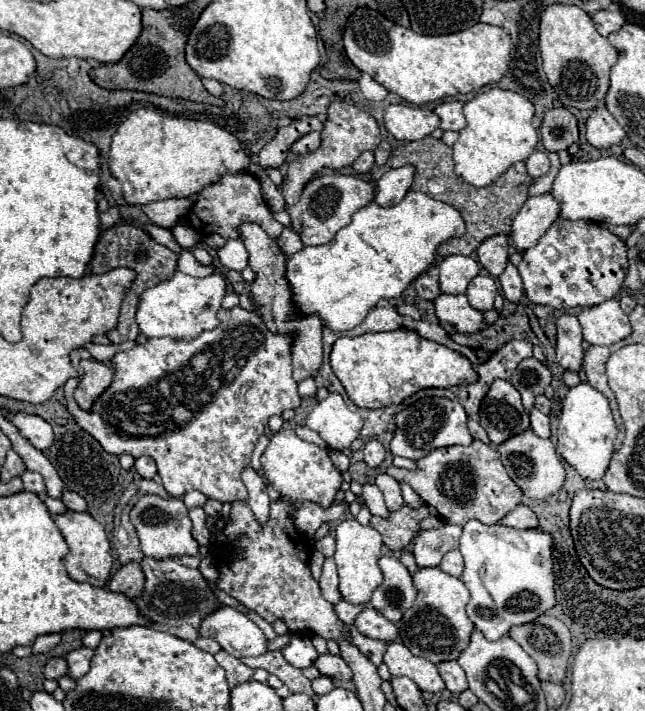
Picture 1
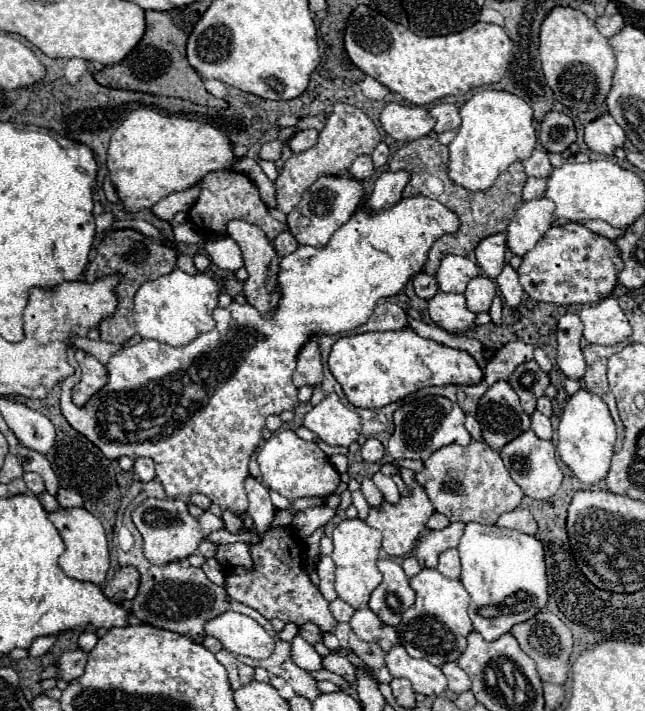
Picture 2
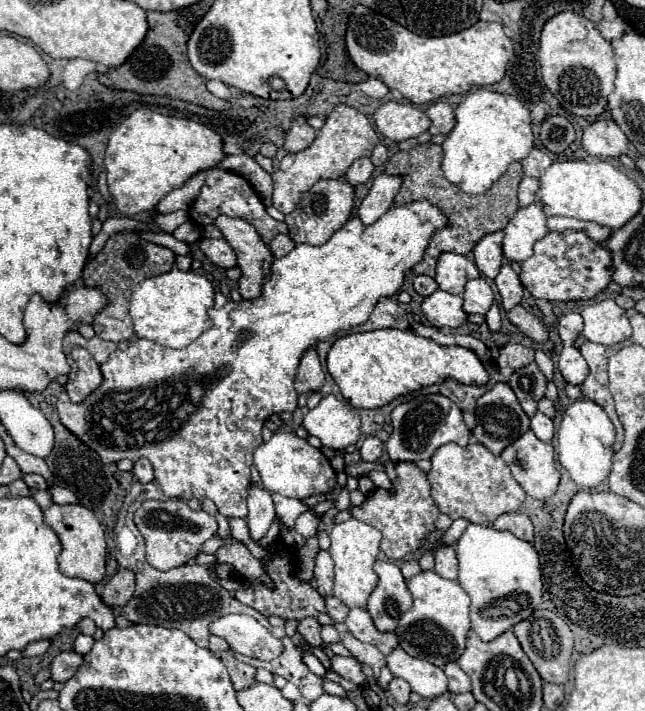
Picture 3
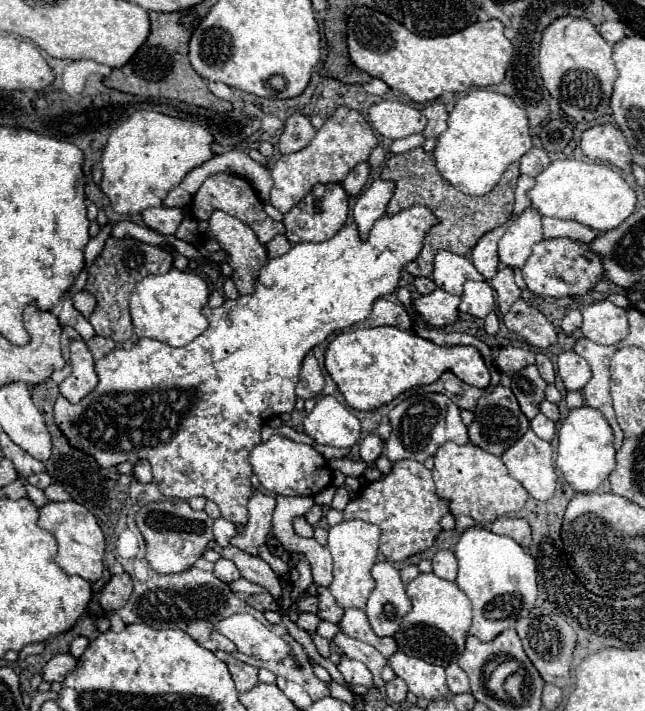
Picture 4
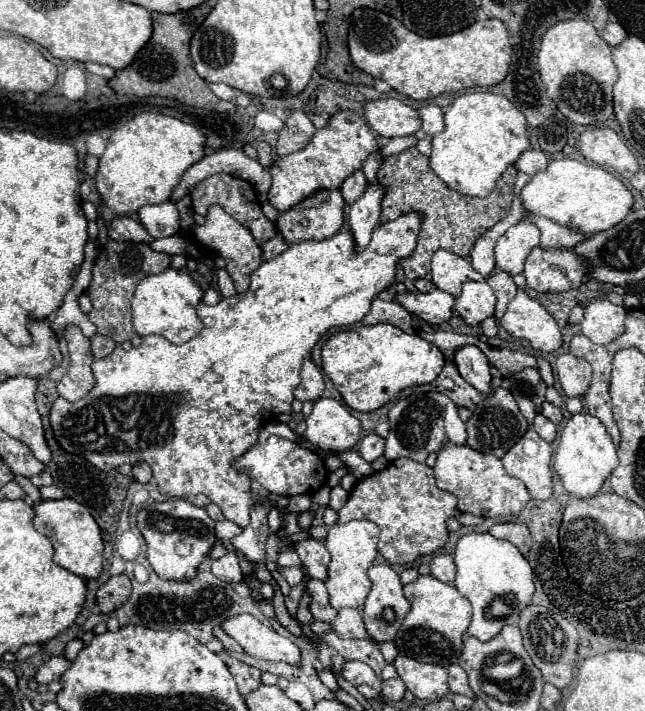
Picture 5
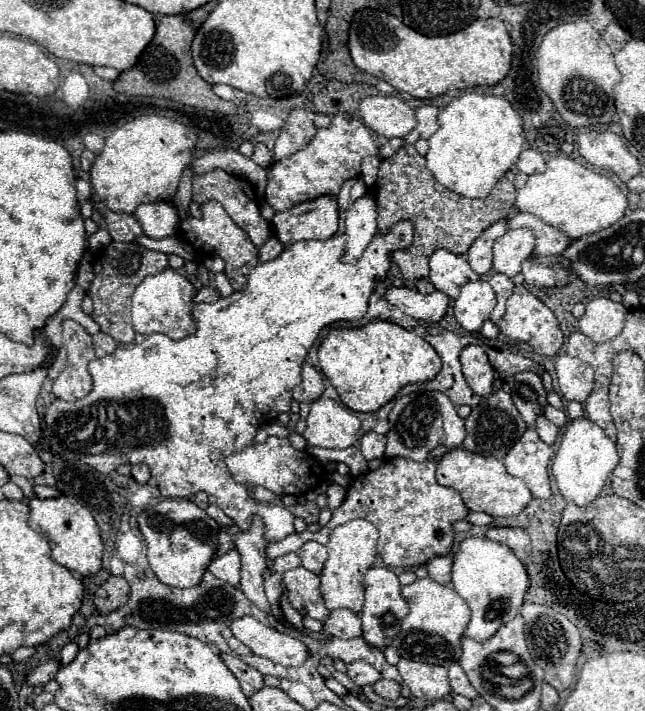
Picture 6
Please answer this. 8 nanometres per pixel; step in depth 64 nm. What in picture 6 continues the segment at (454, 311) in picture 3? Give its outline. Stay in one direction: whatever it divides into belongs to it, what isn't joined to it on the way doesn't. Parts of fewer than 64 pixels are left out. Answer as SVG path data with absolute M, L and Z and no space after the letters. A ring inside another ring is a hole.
M406 286L390 288L386 292L386 300L404 314L424 322L440 322L446 316L450 304L450 298L440 290L432 294L422 294L418 290L408 290Z

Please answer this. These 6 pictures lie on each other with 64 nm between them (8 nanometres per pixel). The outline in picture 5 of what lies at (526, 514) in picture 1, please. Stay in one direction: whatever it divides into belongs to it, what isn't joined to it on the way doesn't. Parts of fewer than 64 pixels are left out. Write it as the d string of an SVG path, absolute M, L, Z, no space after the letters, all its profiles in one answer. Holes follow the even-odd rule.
M494 524L488 532L492 536L496 536L496 538L512 542L524 556L528 554L528 550L532 546L530 532L528 532L528 528L524 524Z

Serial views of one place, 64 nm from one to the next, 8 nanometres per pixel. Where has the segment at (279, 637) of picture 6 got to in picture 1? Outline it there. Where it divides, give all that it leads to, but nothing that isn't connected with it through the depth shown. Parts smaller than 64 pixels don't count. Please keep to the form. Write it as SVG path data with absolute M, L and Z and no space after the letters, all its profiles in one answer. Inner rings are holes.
M222 606L202 620L200 634L214 638L234 658L262 656L268 652L264 632L236 608Z

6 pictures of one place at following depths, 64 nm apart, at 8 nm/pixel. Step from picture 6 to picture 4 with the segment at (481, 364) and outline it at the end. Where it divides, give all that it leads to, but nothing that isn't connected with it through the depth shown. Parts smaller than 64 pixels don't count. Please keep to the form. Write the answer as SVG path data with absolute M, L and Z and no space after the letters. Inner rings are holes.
M394 326L340 332L326 348L324 366L346 398L348 406L354 410L376 410L414 386L436 382L446 370L454 372L460 380L476 388L486 388L490 384L490 372L474 346L442 348Z

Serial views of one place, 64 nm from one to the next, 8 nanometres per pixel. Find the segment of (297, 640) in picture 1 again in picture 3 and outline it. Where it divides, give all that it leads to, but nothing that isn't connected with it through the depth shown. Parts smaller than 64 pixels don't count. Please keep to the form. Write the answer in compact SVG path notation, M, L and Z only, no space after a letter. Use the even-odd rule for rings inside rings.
M300 646L300 650L302 650L302 660L304 660L304 664L316 674L316 676L320 676L320 678L324 678L326 676L326 668L320 664L320 660L312 654L312 652L308 652L308 650L304 650L302 646Z

